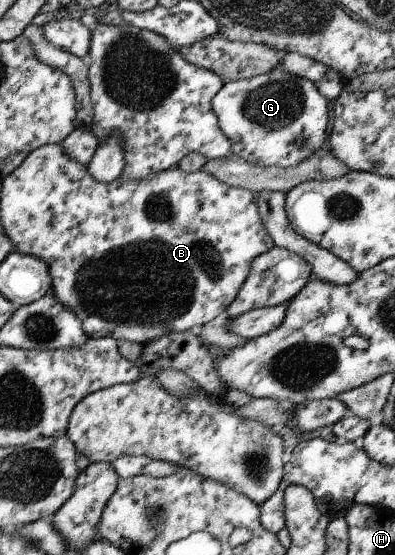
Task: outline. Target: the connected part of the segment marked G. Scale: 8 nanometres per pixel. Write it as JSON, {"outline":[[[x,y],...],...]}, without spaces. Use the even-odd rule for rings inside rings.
{"outline":[[[279,67],[270,73],[257,75],[249,80],[225,83],[225,87],[213,100],[214,113],[218,117],[221,129],[231,139],[232,154],[239,155],[245,161],[262,166],[280,166],[287,168],[297,166],[322,147],[328,139],[331,121],[329,120],[329,100],[321,96],[315,83],[289,74]],[[299,135],[308,138],[306,145],[299,145]]]}

